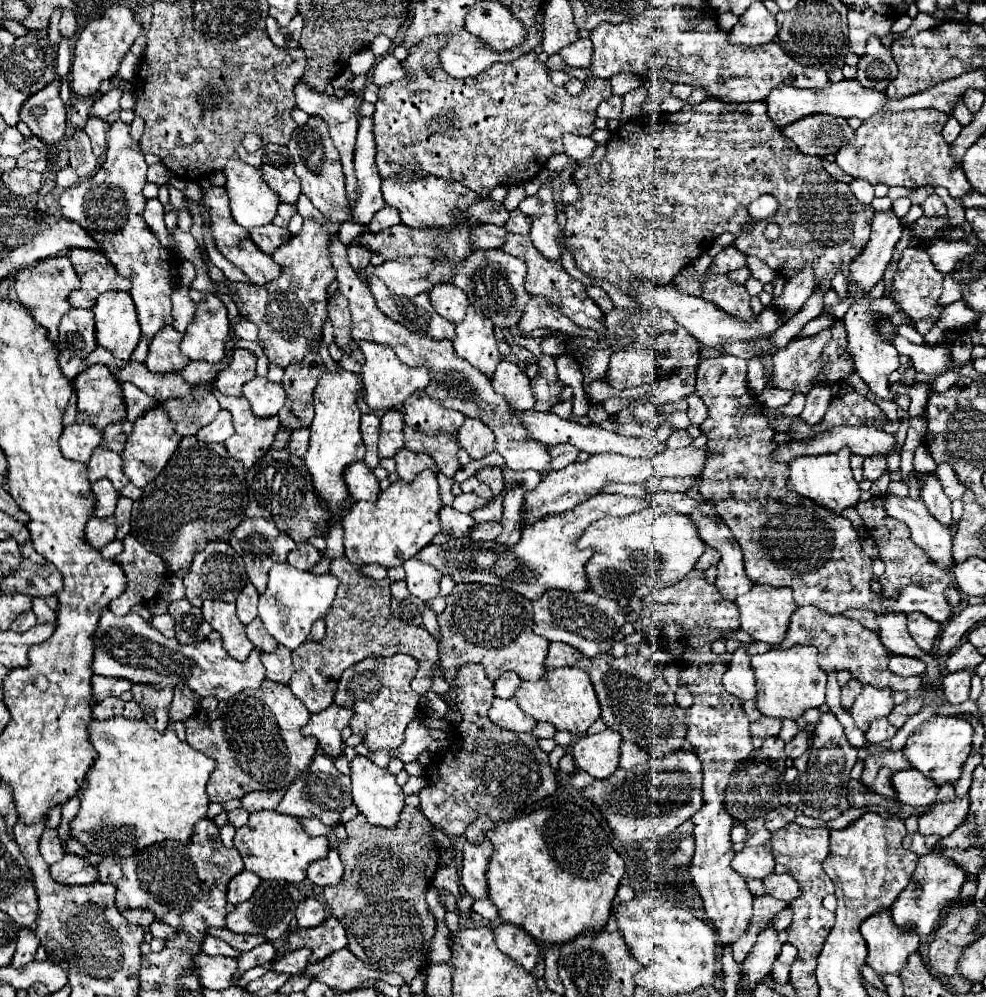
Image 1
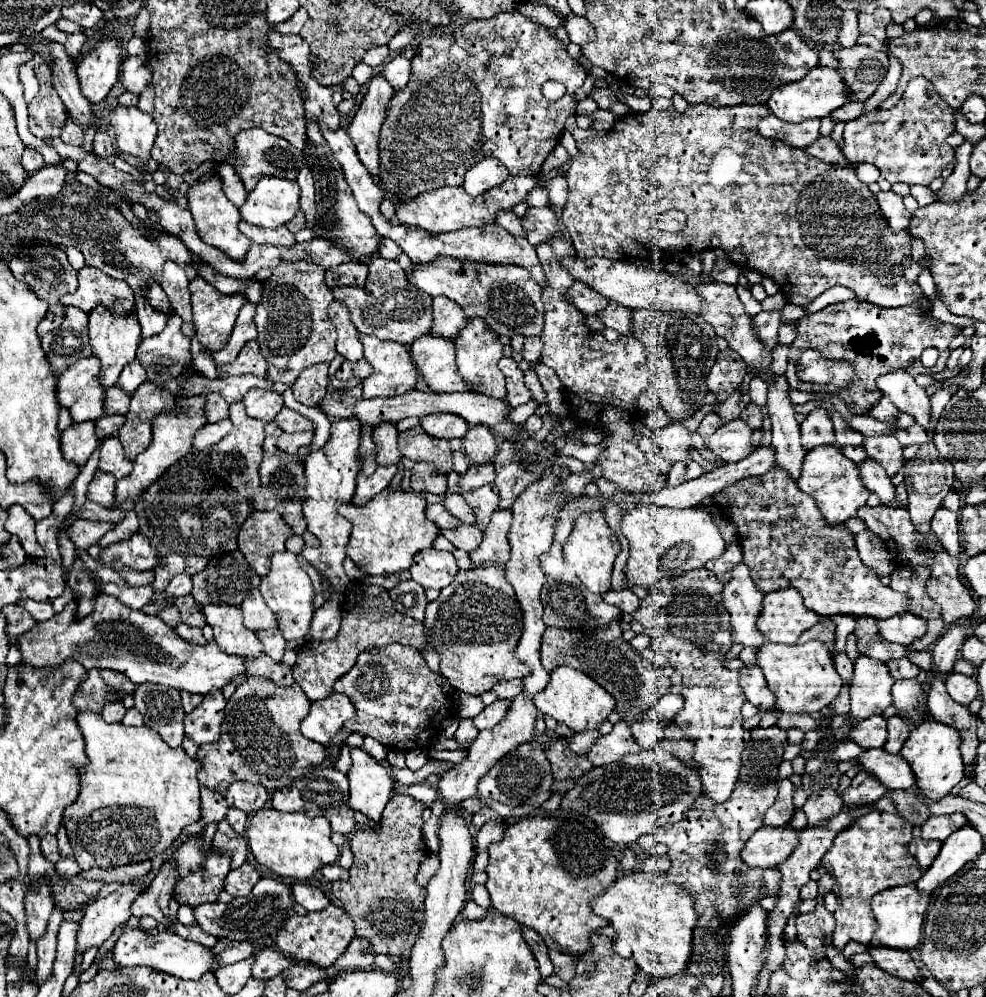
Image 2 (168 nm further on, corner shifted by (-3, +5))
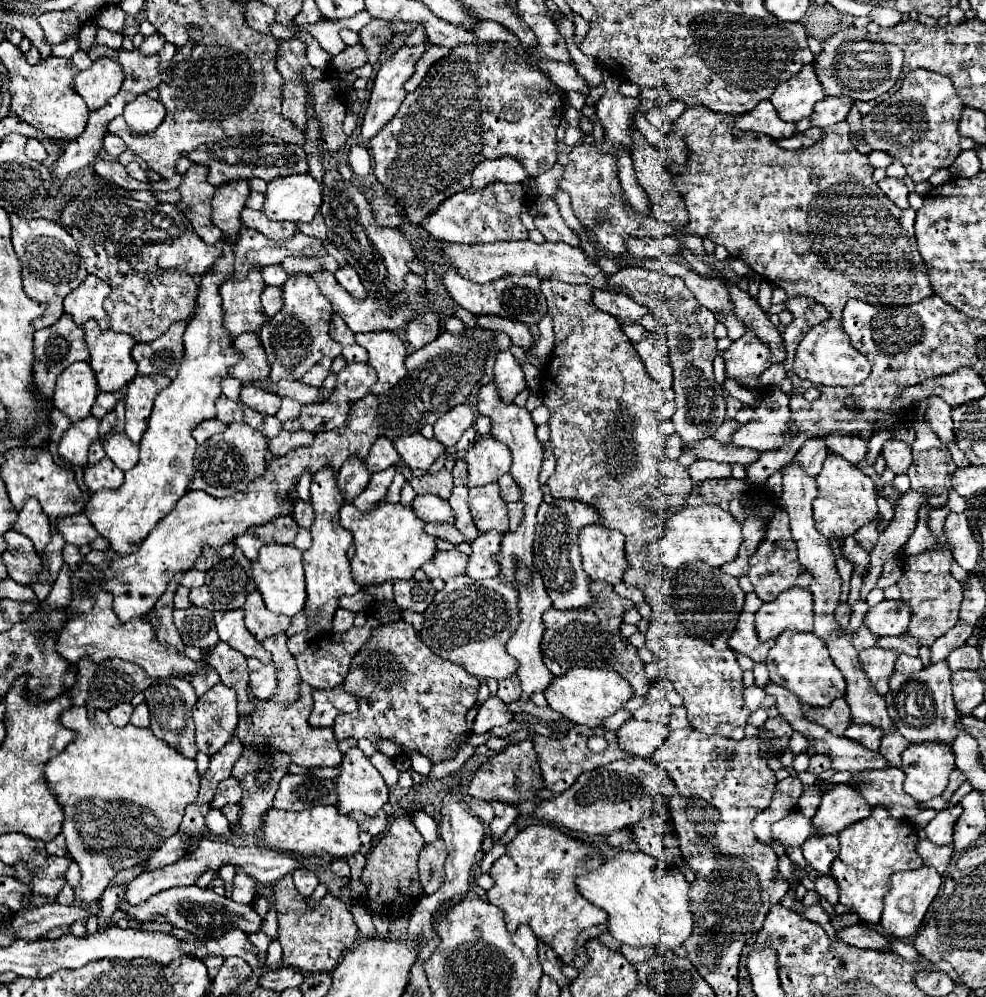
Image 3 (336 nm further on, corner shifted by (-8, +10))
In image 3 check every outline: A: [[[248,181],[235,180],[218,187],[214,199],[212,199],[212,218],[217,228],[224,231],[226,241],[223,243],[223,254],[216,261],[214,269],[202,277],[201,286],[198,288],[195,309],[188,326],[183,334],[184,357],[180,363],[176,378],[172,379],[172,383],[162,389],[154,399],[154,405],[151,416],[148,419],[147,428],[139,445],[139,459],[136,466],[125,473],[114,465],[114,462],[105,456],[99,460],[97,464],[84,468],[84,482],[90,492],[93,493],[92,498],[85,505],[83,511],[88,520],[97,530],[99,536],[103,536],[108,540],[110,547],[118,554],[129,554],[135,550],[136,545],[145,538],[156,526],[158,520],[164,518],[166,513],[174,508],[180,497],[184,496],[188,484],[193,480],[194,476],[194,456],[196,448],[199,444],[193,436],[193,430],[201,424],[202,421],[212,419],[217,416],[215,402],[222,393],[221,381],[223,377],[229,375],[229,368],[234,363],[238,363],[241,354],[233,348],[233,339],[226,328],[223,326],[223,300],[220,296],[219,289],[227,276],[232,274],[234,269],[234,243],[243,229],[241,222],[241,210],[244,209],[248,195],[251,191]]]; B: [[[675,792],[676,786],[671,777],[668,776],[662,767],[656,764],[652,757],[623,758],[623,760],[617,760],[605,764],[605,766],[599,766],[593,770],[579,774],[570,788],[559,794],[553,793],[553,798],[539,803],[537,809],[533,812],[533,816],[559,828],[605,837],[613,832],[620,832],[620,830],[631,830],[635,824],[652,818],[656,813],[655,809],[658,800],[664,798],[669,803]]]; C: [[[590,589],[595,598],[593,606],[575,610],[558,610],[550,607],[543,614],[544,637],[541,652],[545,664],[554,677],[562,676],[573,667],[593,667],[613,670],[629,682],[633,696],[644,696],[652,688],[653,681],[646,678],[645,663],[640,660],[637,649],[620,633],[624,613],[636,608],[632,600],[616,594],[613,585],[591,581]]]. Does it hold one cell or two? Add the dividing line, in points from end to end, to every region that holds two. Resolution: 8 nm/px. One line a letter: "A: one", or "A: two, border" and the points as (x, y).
A: two, border (125, 473), (123, 481), (115, 490), (98, 490), (93, 493)
B: one
C: one

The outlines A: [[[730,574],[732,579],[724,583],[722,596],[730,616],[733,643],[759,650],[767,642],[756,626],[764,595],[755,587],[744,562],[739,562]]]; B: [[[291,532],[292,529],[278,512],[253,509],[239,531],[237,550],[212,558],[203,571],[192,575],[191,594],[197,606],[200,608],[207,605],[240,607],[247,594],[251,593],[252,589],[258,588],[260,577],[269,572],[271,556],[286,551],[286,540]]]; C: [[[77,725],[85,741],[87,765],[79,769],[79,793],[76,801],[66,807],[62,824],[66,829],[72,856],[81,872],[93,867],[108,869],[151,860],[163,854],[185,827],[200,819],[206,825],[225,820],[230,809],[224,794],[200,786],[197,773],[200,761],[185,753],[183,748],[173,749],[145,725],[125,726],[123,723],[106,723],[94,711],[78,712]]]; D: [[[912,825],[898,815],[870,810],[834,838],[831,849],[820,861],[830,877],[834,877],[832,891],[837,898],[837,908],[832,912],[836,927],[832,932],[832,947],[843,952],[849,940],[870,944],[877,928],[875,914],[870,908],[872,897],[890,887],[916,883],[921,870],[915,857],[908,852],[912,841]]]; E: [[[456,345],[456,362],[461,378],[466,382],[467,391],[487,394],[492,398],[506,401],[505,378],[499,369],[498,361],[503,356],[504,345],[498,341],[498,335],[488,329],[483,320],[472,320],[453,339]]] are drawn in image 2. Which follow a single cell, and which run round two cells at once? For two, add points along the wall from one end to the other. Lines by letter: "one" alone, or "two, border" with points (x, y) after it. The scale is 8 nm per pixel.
A: one
B: two, border (237, 550), (248, 563), (260, 576)
C: two, border (200, 786), (200, 802), (201, 818)
D: one
E: one

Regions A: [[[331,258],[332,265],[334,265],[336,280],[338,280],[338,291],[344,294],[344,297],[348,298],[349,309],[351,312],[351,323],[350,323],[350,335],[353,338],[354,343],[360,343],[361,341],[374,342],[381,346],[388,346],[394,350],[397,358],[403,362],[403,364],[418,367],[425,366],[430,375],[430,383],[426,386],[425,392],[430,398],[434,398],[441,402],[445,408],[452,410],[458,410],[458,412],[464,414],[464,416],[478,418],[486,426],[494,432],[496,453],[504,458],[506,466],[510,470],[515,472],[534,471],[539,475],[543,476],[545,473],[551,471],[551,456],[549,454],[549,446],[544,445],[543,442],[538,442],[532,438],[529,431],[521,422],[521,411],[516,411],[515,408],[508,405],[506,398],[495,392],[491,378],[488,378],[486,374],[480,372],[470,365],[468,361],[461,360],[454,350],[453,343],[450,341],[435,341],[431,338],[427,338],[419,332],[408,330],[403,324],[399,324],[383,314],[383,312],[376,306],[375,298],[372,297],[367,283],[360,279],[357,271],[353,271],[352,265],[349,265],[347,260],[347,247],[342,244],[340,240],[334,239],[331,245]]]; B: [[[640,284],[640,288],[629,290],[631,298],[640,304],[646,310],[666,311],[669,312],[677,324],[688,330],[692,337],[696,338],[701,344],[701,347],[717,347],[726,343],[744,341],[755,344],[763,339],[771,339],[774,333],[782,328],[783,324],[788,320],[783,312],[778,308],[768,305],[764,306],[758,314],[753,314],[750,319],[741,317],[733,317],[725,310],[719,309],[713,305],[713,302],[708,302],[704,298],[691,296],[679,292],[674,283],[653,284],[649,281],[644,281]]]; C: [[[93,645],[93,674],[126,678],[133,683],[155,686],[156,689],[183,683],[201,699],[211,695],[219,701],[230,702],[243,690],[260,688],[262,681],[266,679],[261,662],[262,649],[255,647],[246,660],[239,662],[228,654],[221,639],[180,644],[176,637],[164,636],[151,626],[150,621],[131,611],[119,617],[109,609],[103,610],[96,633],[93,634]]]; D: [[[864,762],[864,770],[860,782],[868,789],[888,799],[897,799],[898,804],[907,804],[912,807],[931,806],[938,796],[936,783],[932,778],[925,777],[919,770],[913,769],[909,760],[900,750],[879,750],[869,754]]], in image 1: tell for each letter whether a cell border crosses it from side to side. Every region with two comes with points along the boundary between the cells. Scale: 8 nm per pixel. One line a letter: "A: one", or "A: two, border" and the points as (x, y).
A: one
B: one
C: one
D: two, border (912, 769), (898, 770), (891, 777), (891, 784), (897, 798)

